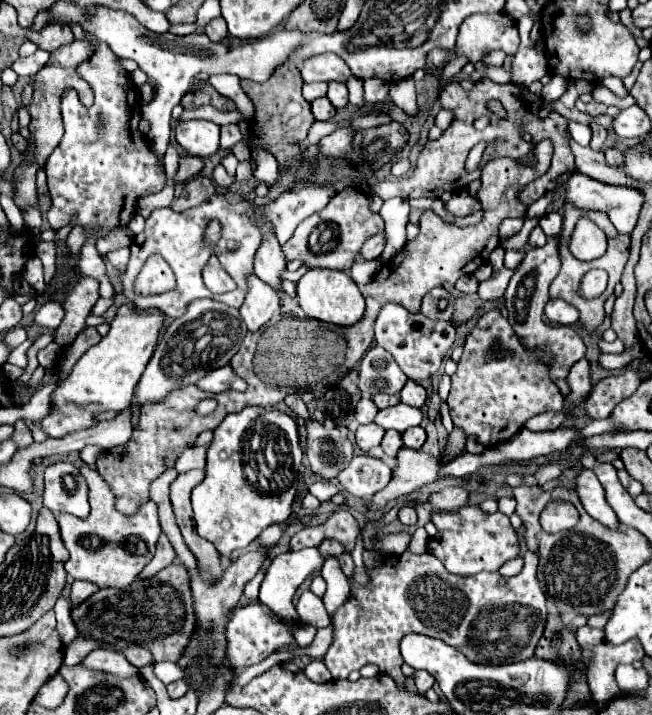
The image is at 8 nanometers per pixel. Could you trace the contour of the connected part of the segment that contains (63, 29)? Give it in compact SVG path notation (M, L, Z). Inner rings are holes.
M54 20L48 22L46 28L42 28L40 32L36 32L36 30L22 30L20 28L20 30L16 30L16 36L26 36L28 40L36 42L38 48L48 50L48 52L52 52L52 50L56 50L56 48L60 48L60 46L64 46L64 44L74 40L70 26L54 22Z

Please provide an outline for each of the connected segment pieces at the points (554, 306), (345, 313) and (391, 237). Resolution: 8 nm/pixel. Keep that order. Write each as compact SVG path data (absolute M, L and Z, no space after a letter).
M550 298L544 312L546 312L548 320L558 322L558 324L566 324L566 326L576 324L580 318L580 312L572 304L564 302L562 298Z
M324 268L308 270L296 286L298 286L298 304L308 318L316 318L336 326L352 326L364 314L364 296L360 294L354 280L342 270L324 270Z
M392 198L392 200L384 202L384 206L380 210L380 216L386 224L386 236L388 236L386 248L382 252L384 260L390 260L392 256L396 256L396 252L400 252L400 248L406 244L406 238L402 232L406 232L408 212L410 212L410 206L406 200Z

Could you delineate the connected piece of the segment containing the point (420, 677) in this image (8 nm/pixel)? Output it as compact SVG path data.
M418 670L416 674L414 674L414 682L416 682L416 688L424 694L426 690L430 690L432 688L432 684L434 684L434 678L426 672L426 670Z

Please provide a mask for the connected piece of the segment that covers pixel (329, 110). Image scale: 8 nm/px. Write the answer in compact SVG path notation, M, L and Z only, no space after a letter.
M316 98L312 102L312 114L316 120L330 120L336 114L336 108L328 98Z

